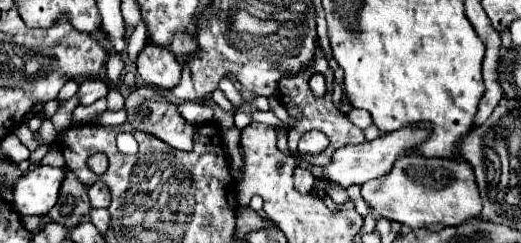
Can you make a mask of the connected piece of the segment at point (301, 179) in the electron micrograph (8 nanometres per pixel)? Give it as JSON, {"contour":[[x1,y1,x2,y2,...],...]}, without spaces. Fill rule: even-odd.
{"contour":[[297,167,293,179,295,179,295,189,297,189,299,193,305,193,305,195,307,195,309,189,313,189,315,177,311,175,311,171,307,171,307,169,303,169,303,167]]}

